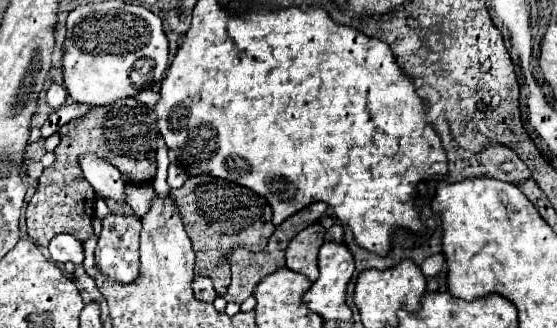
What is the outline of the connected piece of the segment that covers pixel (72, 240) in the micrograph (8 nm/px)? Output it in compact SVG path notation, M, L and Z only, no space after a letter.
M57 234L51 242L49 242L49 254L55 262L73 262L73 264L81 264L83 262L83 248L81 242L75 236L69 234Z

